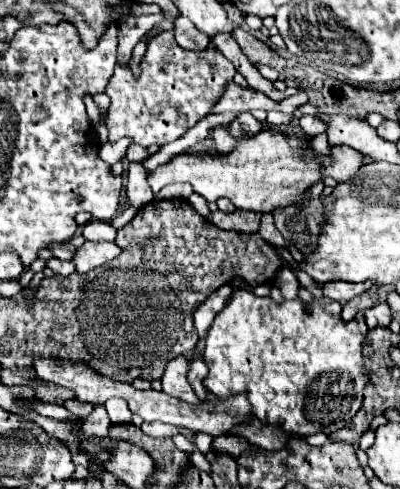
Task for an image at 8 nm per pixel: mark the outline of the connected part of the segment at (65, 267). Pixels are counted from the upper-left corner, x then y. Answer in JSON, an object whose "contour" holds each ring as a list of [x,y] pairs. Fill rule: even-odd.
{"contour":[[[57,258],[49,260],[47,264],[49,264],[49,268],[51,268],[51,270],[55,270],[57,274],[64,277],[73,274],[76,271],[72,262],[57,260]]]}

